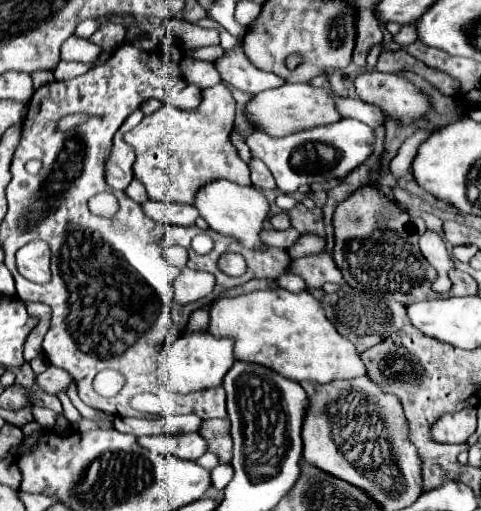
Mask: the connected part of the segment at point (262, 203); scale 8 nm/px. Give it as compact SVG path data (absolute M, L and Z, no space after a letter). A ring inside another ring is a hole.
M218 179L198 187L198 193L194 195L194 205L198 207L200 215L208 221L210 229L220 231L224 235L234 235L244 247L262 245L258 233L262 229L264 219L268 219L268 201L258 189L230 183L226 179Z

